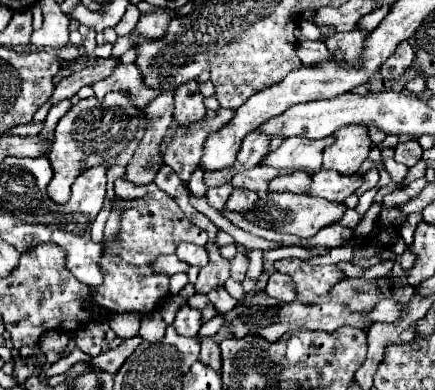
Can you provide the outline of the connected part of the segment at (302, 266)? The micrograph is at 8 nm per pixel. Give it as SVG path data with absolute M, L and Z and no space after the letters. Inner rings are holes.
M284 258L274 262L276 272L282 272L292 278L296 284L296 298L304 304L312 304L314 298L330 296L332 286L344 278L344 272L336 264L312 266L306 260Z

